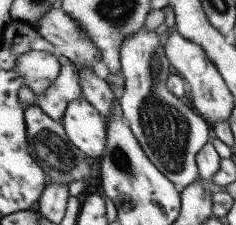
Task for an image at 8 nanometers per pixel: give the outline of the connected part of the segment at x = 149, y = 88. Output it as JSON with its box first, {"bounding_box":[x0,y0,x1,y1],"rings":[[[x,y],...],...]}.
{"bounding_box":[118,26,212,192],"rings":[[[144,26],[130,34],[119,54],[124,87],[118,99],[123,116],[147,158],[183,192],[199,174],[196,156],[204,144],[212,140],[211,125],[167,88],[167,79],[174,71],[158,30],[147,31]]]}

